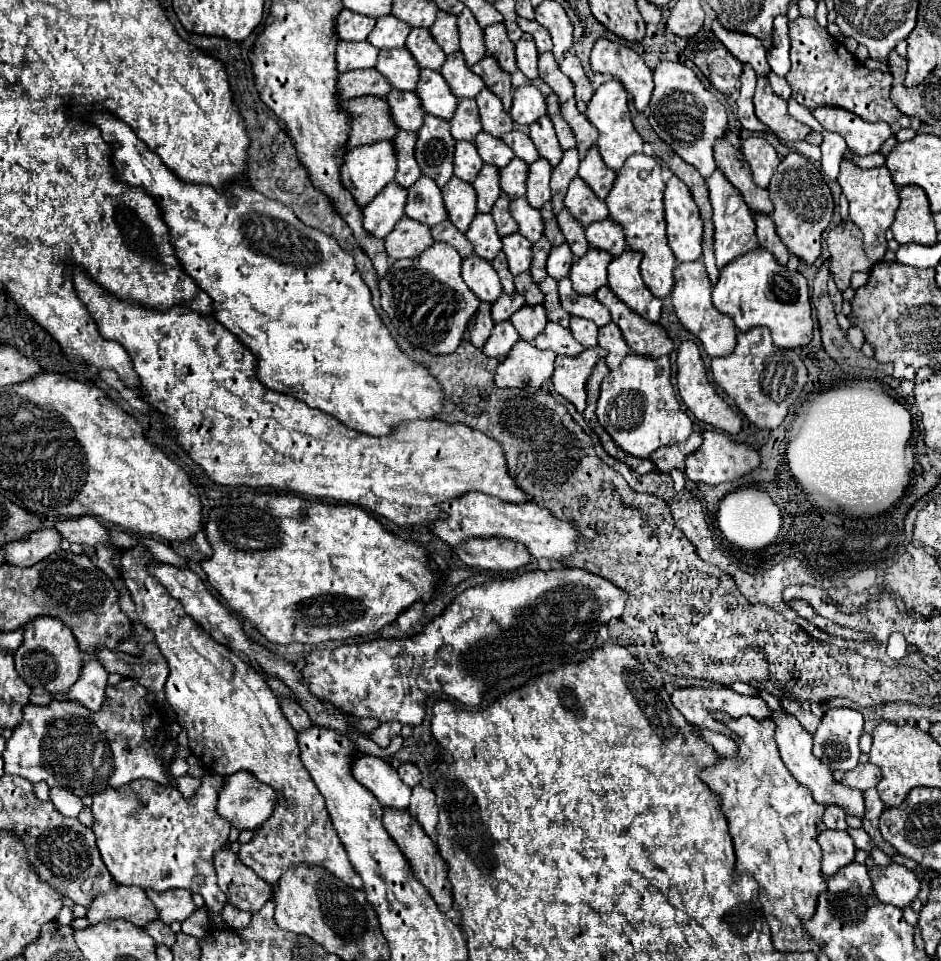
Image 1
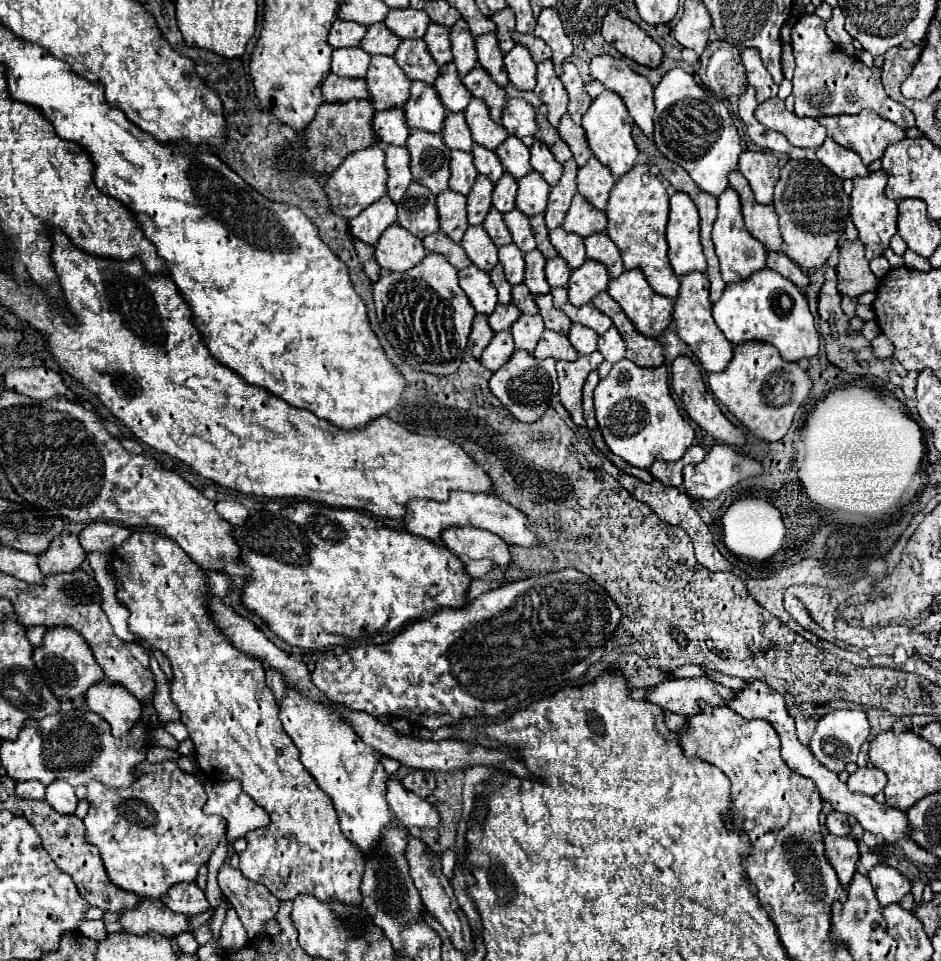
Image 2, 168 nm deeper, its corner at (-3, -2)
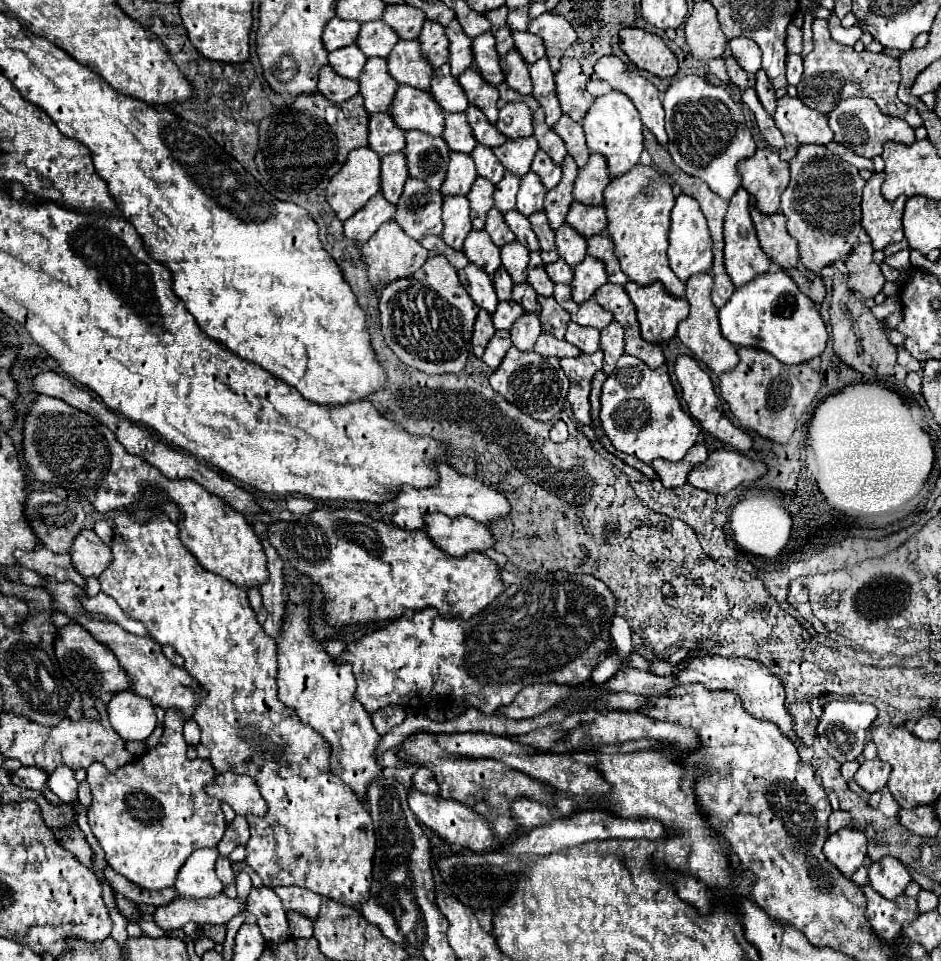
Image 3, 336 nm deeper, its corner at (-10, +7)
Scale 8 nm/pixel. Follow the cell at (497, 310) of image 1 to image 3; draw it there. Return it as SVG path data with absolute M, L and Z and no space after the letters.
M500 302L496 312L492 314L492 322L496 330L510 330L510 326L524 314L524 310L516 302Z

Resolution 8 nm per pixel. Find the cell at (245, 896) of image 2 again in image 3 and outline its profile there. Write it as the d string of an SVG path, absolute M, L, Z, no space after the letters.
M252 888L248 896L248 912L256 916L256 924L266 942L286 942L292 936L286 910L270 888Z

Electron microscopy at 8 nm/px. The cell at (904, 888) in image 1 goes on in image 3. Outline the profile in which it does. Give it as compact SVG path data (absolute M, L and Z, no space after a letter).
M882 858L878 862L872 862L868 868L868 882L870 886L884 898L894 900L904 892L904 888L910 882L910 872L904 868L904 864L896 858Z

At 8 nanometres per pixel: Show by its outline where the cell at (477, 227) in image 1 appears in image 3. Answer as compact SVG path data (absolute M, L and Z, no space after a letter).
M472 230L464 240L464 254L476 266L480 266L490 276L500 266L500 248L488 238L484 230Z

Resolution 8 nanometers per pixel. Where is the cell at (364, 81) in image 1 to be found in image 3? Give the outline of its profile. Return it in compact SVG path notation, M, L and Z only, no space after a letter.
M322 66L318 74L318 92L324 94L332 104L342 104L358 92L358 82L338 76L332 66Z

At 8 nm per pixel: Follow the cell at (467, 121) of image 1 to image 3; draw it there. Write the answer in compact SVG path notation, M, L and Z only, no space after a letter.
M446 114L446 126L442 138L446 140L452 152L470 154L470 150L476 146L476 140L472 138L472 130L464 114Z

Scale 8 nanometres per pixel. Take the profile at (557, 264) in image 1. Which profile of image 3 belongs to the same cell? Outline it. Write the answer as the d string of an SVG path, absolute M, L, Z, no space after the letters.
M562 258L558 262L554 262L554 264L548 264L546 272L548 272L548 276L550 276L550 280L554 284L570 284L572 276L574 276L572 268Z

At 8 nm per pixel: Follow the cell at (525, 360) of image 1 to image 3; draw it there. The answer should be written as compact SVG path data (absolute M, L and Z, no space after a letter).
M510 348L504 356L498 370L490 376L490 386L502 394L508 402L530 414L532 418L540 422L550 422L558 412L562 412L562 406L566 402L568 394L568 378L564 370L560 368L558 358L546 358L536 352L520 352L516 348Z

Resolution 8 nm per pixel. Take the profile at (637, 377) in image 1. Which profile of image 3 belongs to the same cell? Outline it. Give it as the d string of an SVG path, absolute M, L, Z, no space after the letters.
M628 354L620 356L616 370L606 378L602 386L600 402L602 428L612 446L618 452L636 456L644 464L650 464L656 458L678 462L686 456L698 438L700 430L682 410L666 366L652 370Z

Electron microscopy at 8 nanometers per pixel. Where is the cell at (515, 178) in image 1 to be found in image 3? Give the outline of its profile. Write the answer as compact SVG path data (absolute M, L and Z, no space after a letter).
M504 174L504 178L496 184L494 206L502 214L506 214L508 210L514 210L514 206L516 206L516 194L518 194L518 182L520 182L520 178L516 174Z

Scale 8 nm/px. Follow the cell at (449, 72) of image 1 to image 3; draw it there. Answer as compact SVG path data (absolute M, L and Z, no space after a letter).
M444 64L438 70L432 72L430 82L430 94L436 100L436 104L446 112L464 112L468 108L466 94L458 80L450 74L450 66Z

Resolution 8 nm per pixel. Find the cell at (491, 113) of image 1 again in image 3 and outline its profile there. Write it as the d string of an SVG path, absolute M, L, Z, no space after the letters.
M468 106L466 118L468 118L468 124L470 124L472 134L474 134L474 138L476 138L478 144L484 144L488 148L496 148L496 146L500 146L500 144L506 142L506 138L498 130L494 130L496 126L488 124L488 120L484 118L484 114L476 106Z

